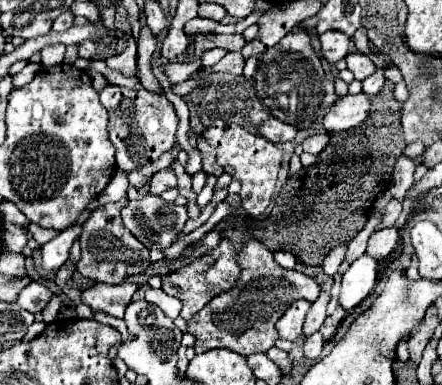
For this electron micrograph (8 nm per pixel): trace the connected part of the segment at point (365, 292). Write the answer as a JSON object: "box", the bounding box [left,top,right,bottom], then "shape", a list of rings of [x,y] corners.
{"box":[340,253,380,311],"shape":[[[368,253],[360,255],[354,263],[350,263],[348,271],[342,275],[342,291],[340,291],[340,307],[352,311],[358,303],[362,303],[374,289],[378,281],[380,261],[370,257]]]}

